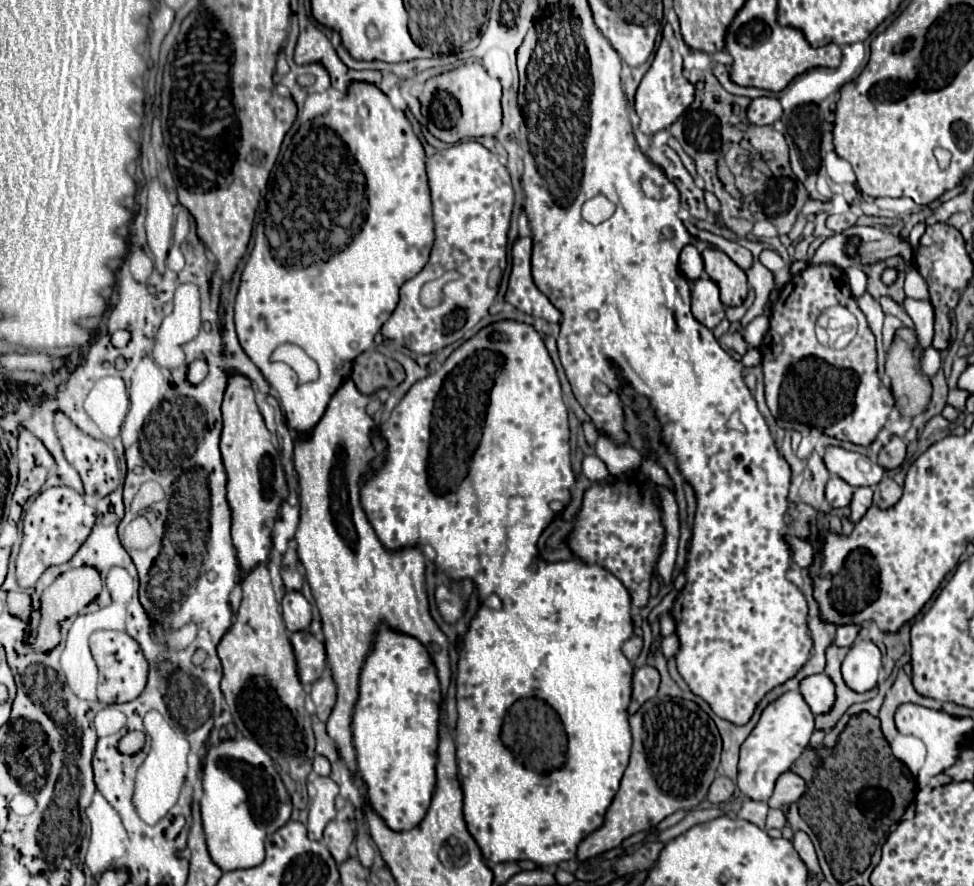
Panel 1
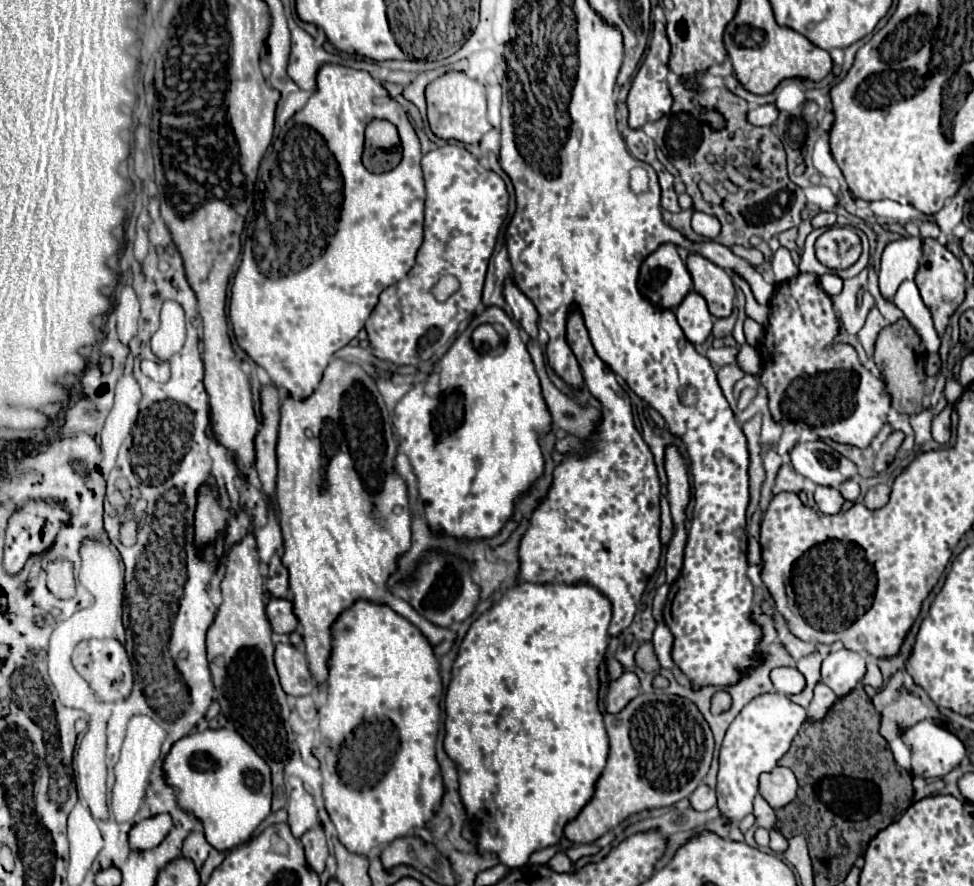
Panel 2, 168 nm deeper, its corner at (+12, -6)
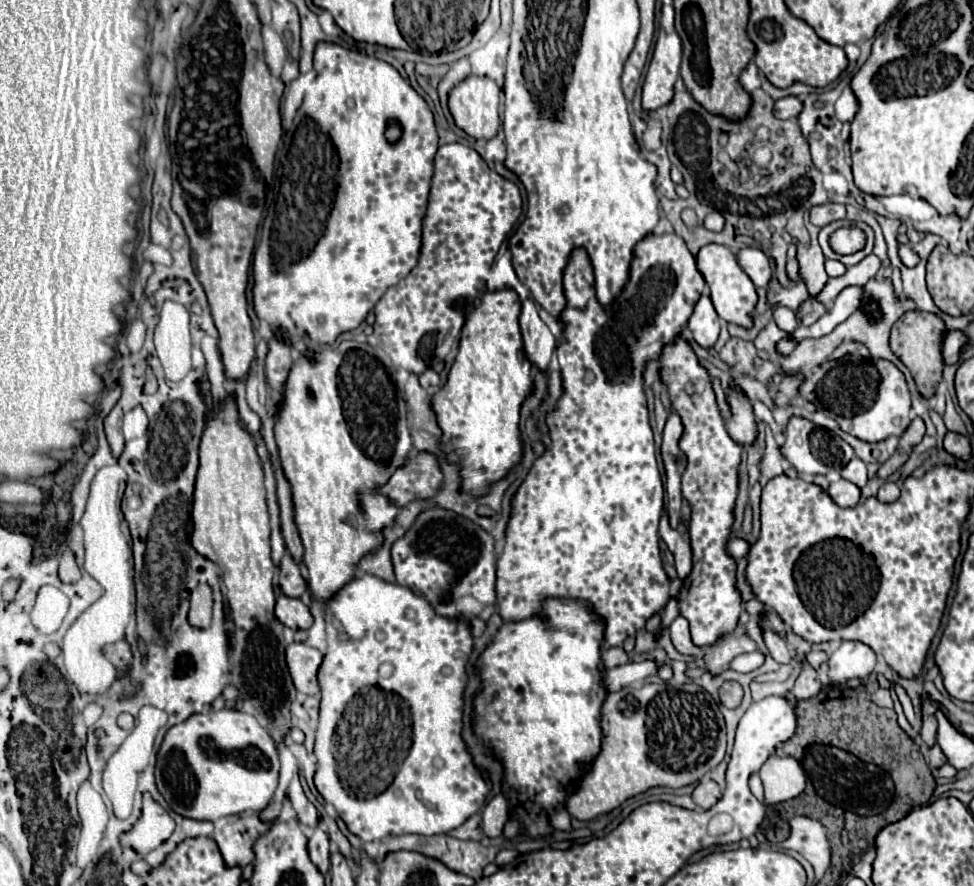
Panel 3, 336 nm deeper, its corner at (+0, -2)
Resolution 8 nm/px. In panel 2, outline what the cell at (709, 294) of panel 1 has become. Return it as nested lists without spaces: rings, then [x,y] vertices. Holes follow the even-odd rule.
[[[690,292],[676,308],[676,320],[692,344],[702,344],[710,336],[712,314],[708,312],[706,300],[696,292]]]

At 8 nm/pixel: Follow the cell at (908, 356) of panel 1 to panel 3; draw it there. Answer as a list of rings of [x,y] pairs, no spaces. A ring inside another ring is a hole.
[[[906,312],[892,326],[890,348],[902,360],[902,364],[910,370],[912,378],[916,380],[916,388],[918,388],[920,396],[926,400],[936,394],[936,388],[942,380],[942,368],[944,368],[942,340],[944,340],[944,336],[946,336],[944,322],[936,314],[930,314],[930,312]]]

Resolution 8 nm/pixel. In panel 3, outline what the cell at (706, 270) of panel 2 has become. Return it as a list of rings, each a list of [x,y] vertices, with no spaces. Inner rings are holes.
[[[708,244],[698,252],[696,264],[710,288],[710,298],[712,298],[712,304],[714,304],[718,316],[726,322],[750,328],[752,326],[752,312],[754,312],[758,296],[756,296],[756,288],[754,288],[752,280],[736,262],[736,256],[720,244]]]

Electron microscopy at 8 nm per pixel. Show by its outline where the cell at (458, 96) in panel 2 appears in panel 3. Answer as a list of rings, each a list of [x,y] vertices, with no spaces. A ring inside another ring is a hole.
[[[468,76],[458,82],[448,94],[448,108],[450,114],[460,130],[464,130],[472,138],[494,138],[500,126],[500,88],[490,78]]]

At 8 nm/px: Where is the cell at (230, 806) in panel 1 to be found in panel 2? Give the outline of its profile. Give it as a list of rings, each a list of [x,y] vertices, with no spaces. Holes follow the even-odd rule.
[[[206,728],[204,732],[194,732],[180,738],[178,742],[172,744],[170,752],[166,754],[162,772],[164,772],[166,784],[176,790],[176,800],[180,808],[200,818],[200,822],[204,824],[206,840],[216,850],[230,850],[246,842],[256,830],[256,826],[270,814],[270,800],[272,800],[270,768],[236,730]]]

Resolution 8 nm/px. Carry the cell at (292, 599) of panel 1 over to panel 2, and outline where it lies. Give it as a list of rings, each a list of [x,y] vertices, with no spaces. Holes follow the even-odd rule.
[[[272,598],[266,606],[266,616],[270,620],[270,626],[278,634],[290,634],[296,630],[298,620],[292,612],[292,604],[282,598]]]

